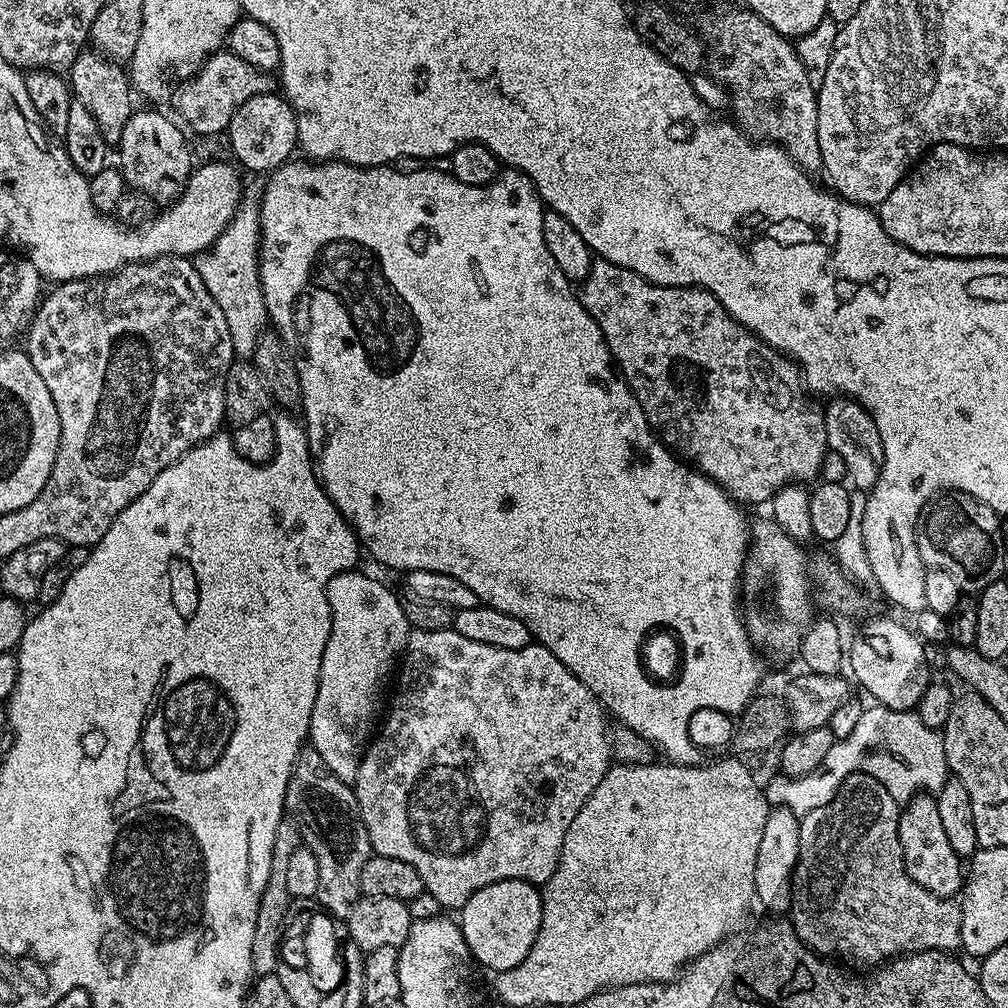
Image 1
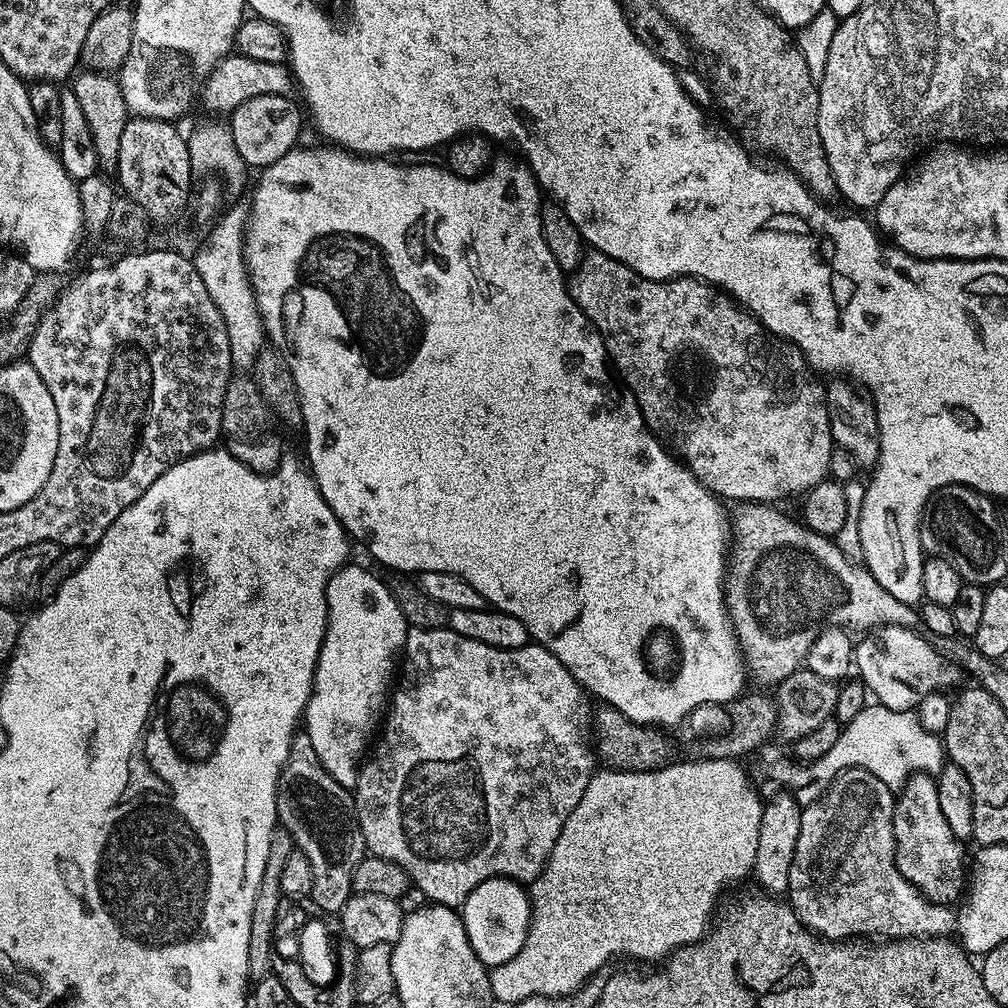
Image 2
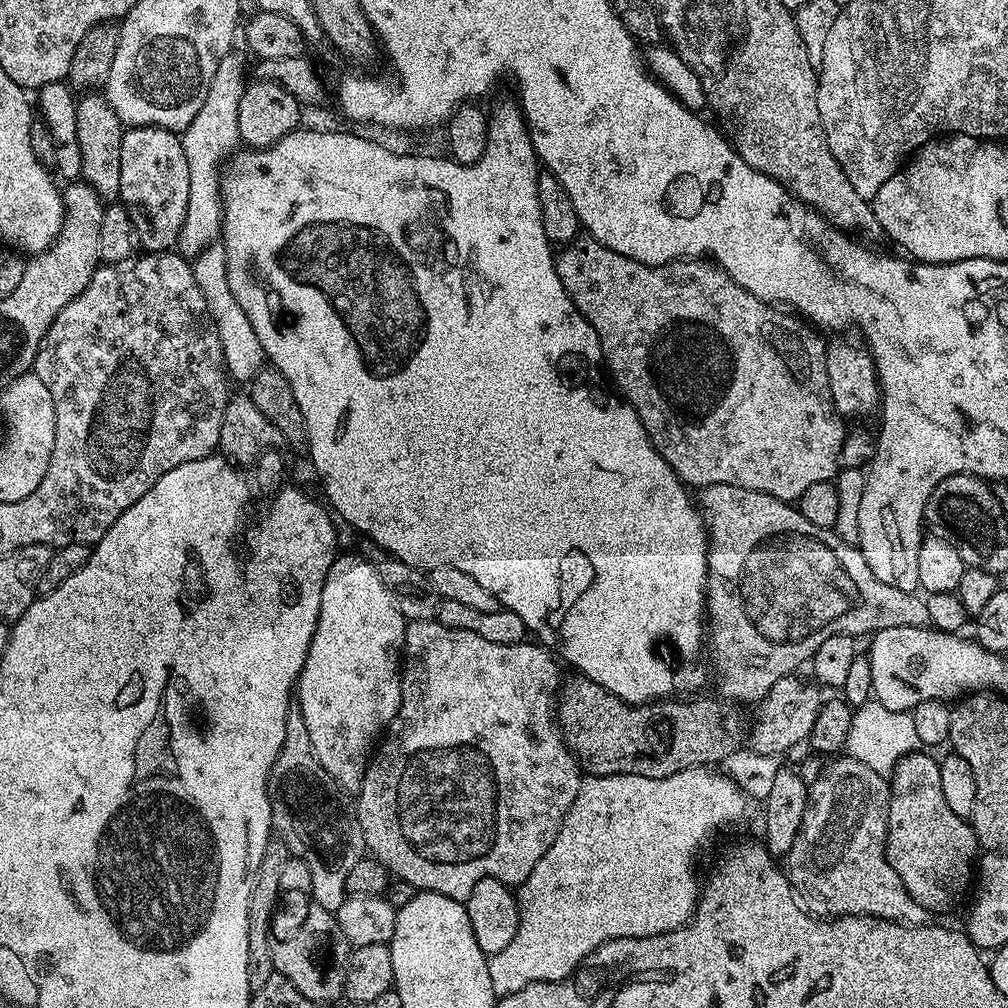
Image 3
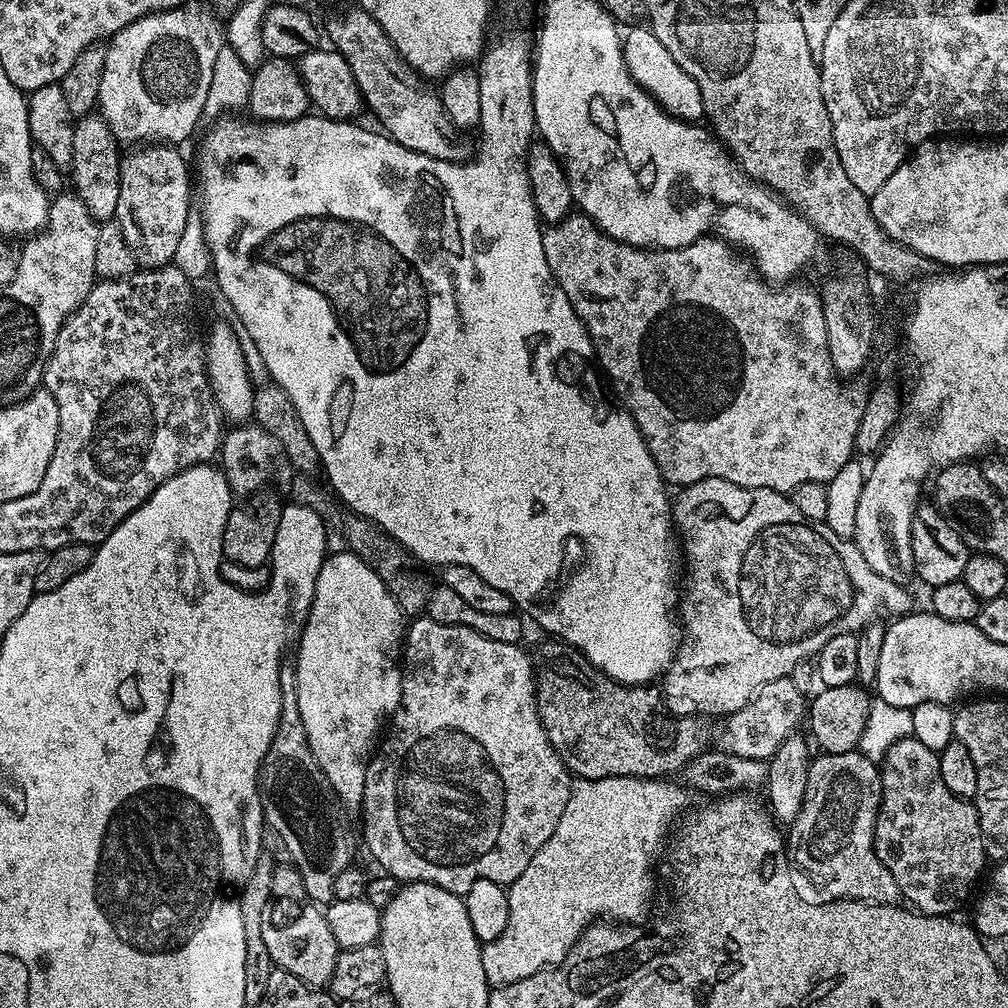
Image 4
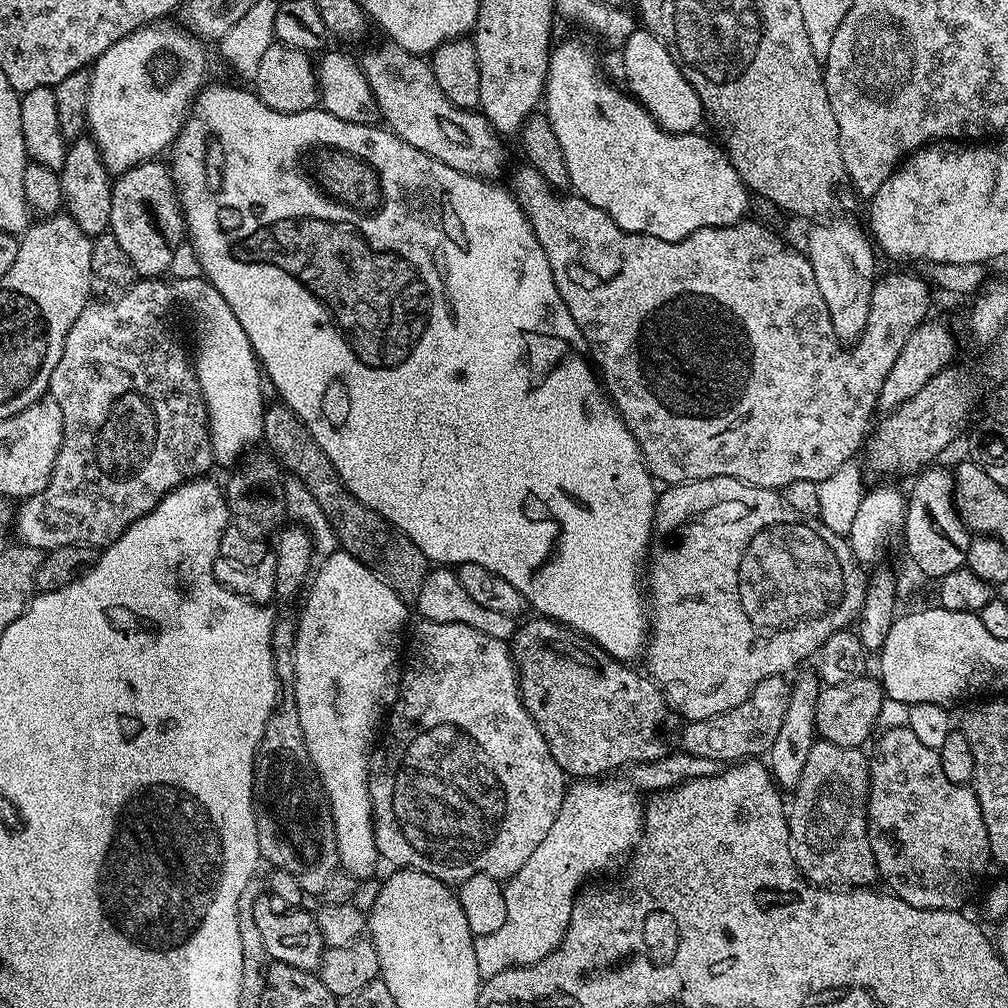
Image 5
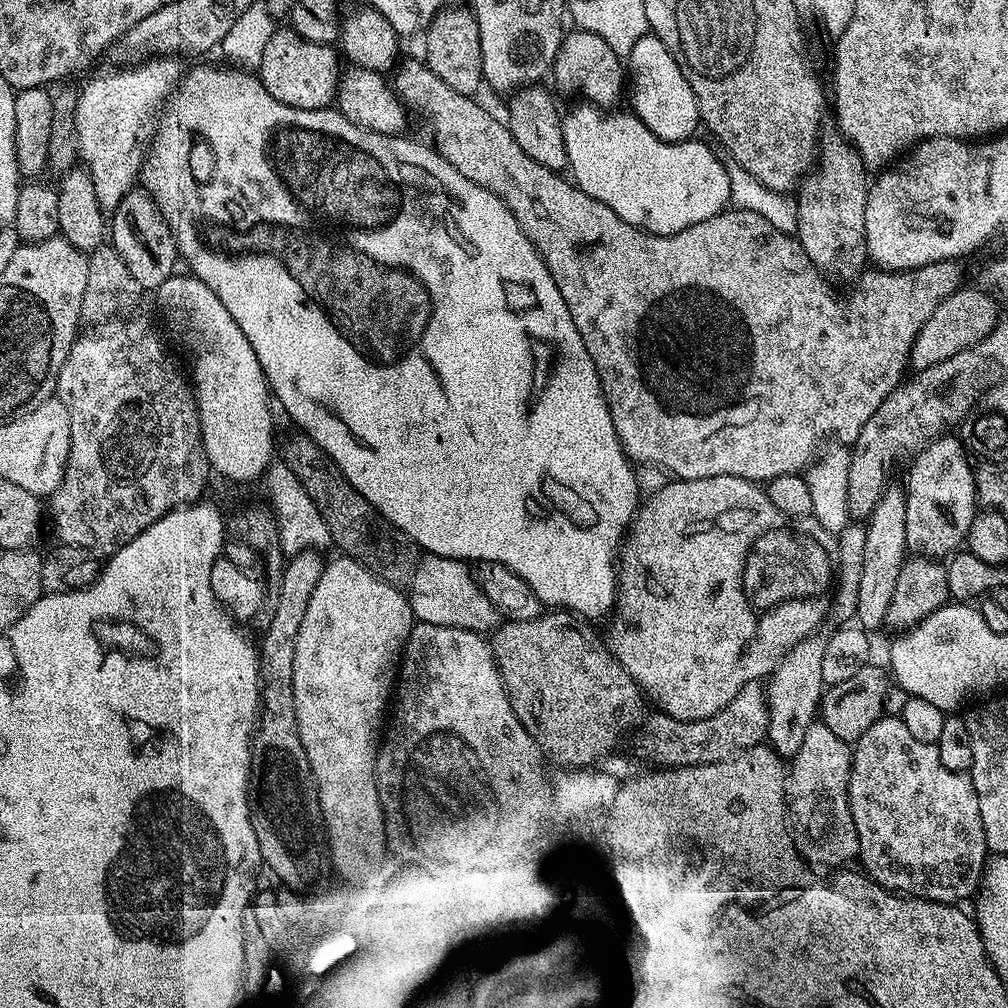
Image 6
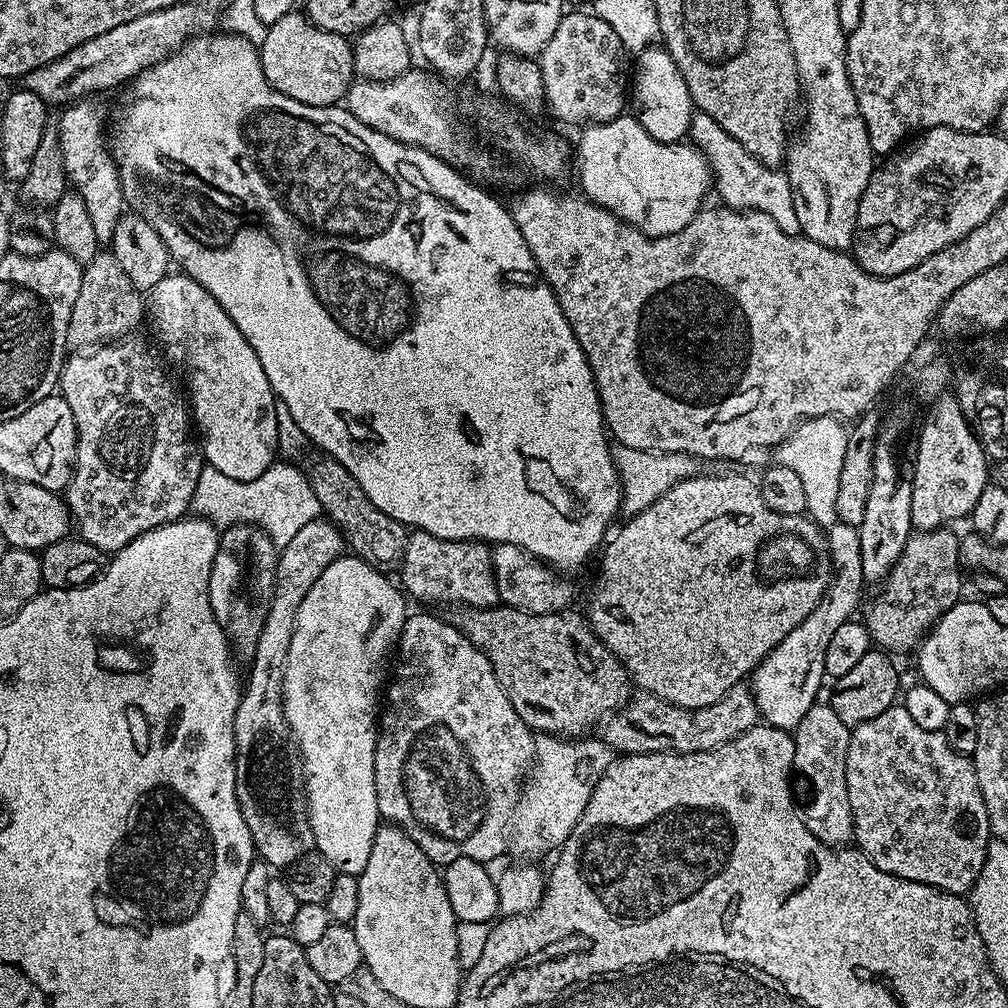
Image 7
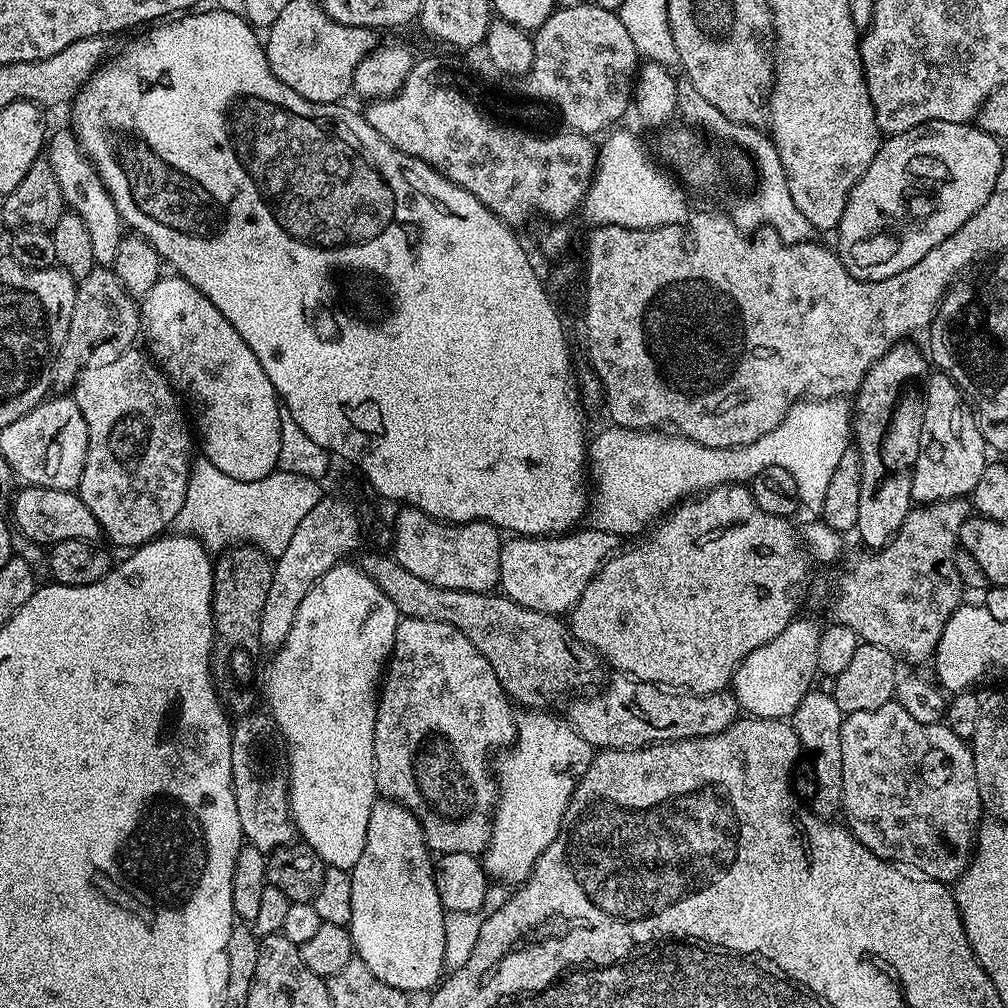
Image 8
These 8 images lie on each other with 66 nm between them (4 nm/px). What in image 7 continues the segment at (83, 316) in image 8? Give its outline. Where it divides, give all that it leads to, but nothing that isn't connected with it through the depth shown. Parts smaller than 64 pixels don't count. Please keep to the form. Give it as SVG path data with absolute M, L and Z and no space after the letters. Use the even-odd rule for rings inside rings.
M101 250L83 267L81 289L78 290L77 301L74 302L67 327L67 344L69 349L84 350L99 342L110 342L112 338L130 333L146 314L146 306L141 291L134 287L122 266L118 265L111 251Z

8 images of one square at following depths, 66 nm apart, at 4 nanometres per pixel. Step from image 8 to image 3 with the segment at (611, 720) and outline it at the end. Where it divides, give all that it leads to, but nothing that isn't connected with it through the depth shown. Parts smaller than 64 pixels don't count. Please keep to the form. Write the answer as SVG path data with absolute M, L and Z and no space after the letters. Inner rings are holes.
M793 674L786 678L778 678L774 686L759 701L760 713L756 721L751 721L750 731L747 733L747 743L758 754L779 757L787 753L796 744L803 745L811 737L814 730L814 718L818 718L818 710L822 703L821 689L815 683L807 684L799 680L799 675Z

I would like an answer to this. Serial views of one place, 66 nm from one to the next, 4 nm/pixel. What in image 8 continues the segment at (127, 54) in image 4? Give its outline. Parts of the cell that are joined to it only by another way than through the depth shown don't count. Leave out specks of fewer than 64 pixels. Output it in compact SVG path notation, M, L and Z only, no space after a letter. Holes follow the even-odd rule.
M68 130L56 132L53 136L51 133L46 144L46 159L54 170L54 178L58 178L58 186L62 190L65 205L76 212L78 218L86 222L86 230L90 230L90 242L94 245L97 265L115 265L118 246L126 235L126 228L106 186L101 182L100 175L96 173L96 167L85 156L76 137Z

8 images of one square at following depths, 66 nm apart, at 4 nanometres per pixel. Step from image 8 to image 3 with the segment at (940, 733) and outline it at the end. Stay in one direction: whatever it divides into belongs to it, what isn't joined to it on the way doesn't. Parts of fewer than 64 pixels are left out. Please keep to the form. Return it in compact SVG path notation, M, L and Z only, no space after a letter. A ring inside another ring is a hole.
M917 750L906 754L897 762L890 773L892 797L888 803L888 833L886 834L886 858L894 866L894 874L902 878L902 886L929 913L944 912L952 908L964 896L974 880L974 865L978 860L976 832L965 817L950 810L946 797L942 794L942 774L940 760L927 756L927 751Z

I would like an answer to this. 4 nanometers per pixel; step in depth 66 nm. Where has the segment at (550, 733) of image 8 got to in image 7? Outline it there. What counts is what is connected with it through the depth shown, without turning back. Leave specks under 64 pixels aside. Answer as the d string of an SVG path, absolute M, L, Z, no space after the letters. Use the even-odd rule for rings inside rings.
M551 734L535 737L534 767L522 788L510 825L510 852L520 862L536 862L543 852L555 853L574 830L582 810L605 770L612 765L613 749L603 739L561 738Z

